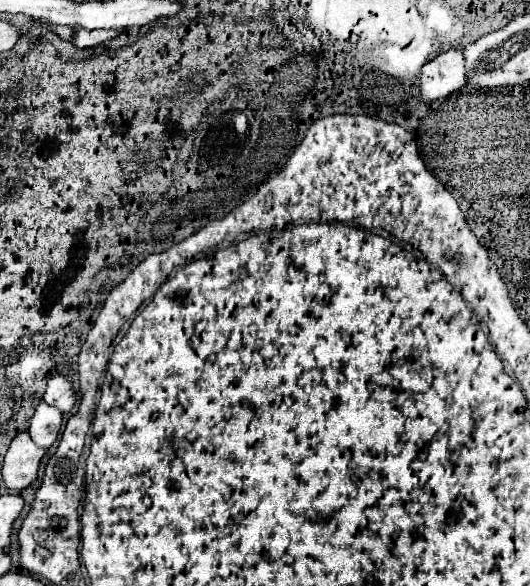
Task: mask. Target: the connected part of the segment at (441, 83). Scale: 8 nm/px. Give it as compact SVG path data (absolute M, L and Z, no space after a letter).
M449 49L423 67L421 97L425 103L431 103L457 91L467 81L467 61L461 49Z

